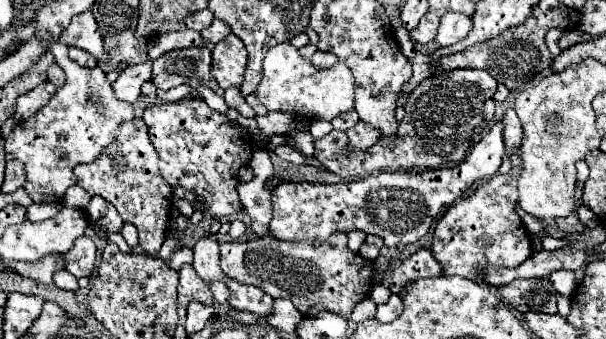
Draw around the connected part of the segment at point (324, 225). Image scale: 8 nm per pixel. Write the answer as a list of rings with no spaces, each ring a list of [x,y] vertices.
[[[499,120],[489,134],[477,142],[471,154],[453,168],[437,168],[437,170],[423,170],[423,172],[385,172],[377,176],[369,176],[363,180],[355,180],[349,184],[309,184],[309,182],[283,182],[273,190],[273,220],[269,224],[269,236],[277,240],[289,242],[309,242],[313,246],[321,246],[337,232],[351,232],[361,230],[367,234],[377,234],[385,240],[385,246],[397,248],[399,244],[413,244],[423,238],[433,220],[455,200],[465,196],[467,188],[475,180],[489,180],[497,174],[501,160],[503,160],[503,122]]]

